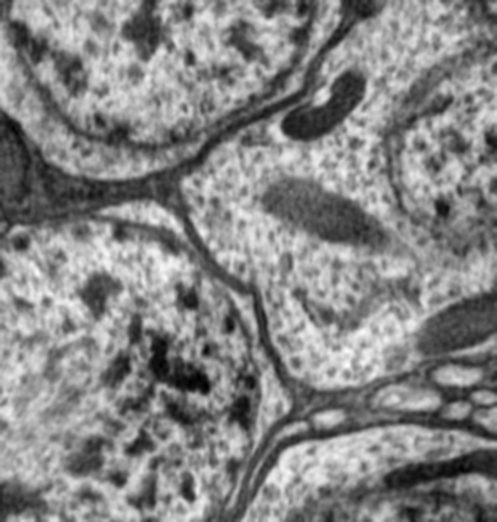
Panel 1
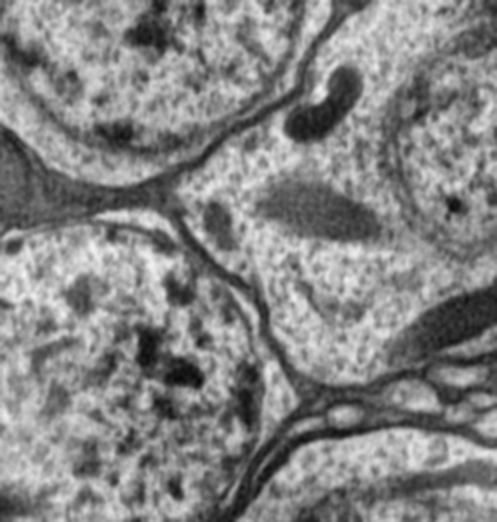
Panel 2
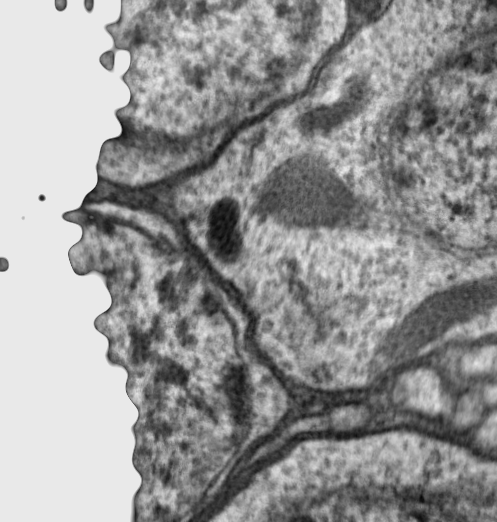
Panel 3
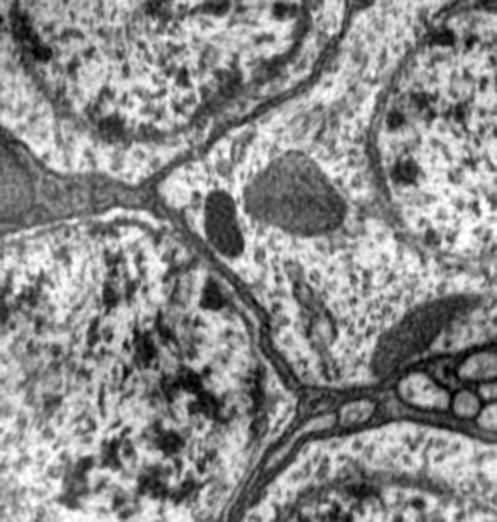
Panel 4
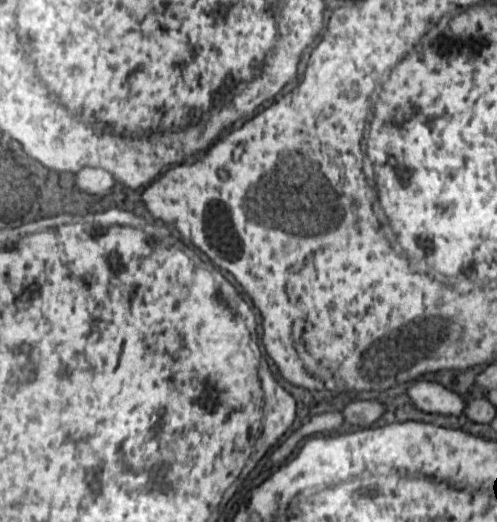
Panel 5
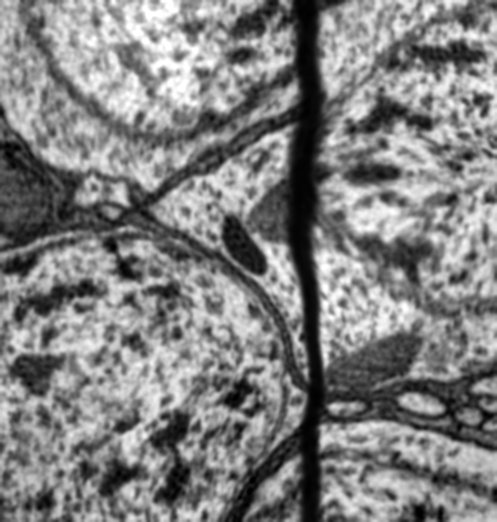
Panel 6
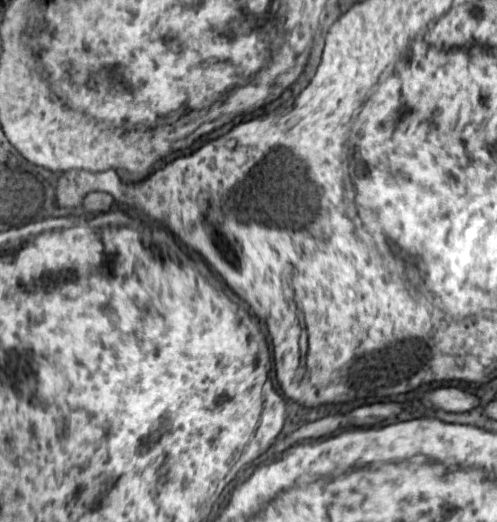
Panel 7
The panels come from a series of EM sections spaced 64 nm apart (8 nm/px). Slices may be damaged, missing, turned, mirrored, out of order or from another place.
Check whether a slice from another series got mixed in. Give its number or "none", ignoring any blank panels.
none

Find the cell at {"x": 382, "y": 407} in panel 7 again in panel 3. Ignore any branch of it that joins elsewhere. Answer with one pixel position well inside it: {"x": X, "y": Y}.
{"x": 345, "y": 419}

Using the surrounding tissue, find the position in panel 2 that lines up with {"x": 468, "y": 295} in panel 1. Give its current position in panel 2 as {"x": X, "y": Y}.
{"x": 469, "y": 287}

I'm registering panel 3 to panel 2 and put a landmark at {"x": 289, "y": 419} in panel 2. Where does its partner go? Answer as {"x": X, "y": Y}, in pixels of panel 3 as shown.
{"x": 282, "y": 418}

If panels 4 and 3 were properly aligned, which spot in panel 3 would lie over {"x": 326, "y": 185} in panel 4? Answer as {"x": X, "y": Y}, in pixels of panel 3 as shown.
{"x": 335, "y": 178}

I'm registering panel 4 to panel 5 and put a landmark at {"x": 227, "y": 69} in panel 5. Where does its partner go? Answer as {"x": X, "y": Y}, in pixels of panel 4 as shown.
{"x": 219, "y": 68}

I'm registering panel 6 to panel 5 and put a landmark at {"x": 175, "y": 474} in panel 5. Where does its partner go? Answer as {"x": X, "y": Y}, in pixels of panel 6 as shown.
{"x": 192, "y": 475}

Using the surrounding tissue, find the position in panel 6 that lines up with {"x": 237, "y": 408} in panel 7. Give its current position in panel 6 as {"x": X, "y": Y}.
{"x": 257, "y": 400}

